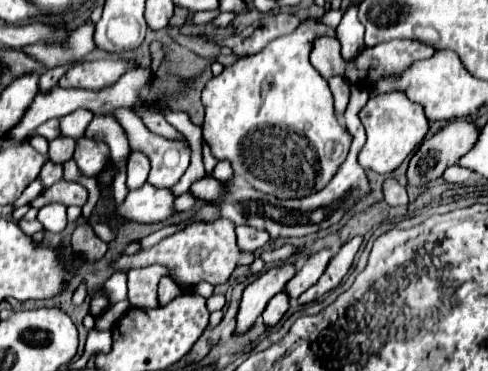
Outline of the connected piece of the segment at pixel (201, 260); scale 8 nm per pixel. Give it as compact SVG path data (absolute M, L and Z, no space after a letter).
M216 219L212 223L190 223L182 231L176 231L170 237L164 237L154 247L140 251L136 255L124 255L122 259L112 265L116 270L126 271L134 267L148 267L148 265L164 265L172 271L176 281L184 281L188 285L196 285L200 281L208 281L212 285L220 285L228 281L232 271L238 265L250 265L254 261L254 253L246 253L236 245L234 223L226 219Z

